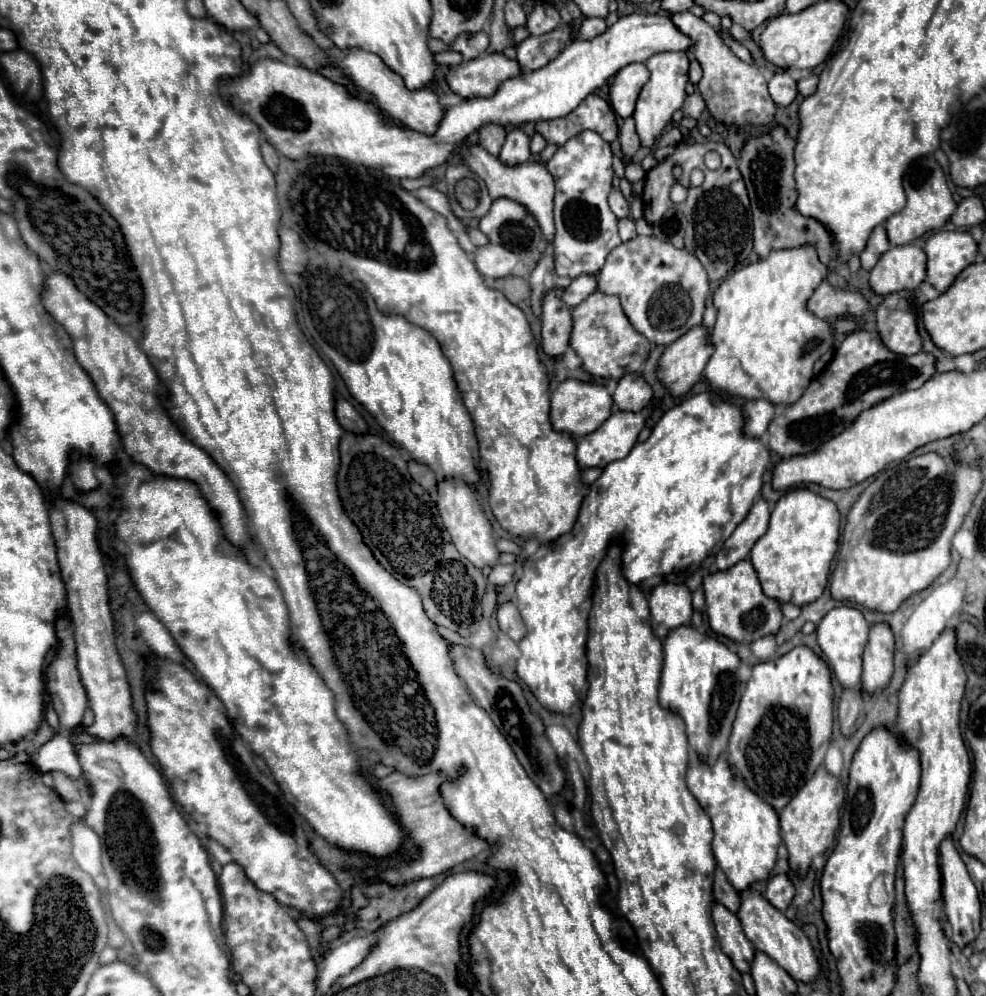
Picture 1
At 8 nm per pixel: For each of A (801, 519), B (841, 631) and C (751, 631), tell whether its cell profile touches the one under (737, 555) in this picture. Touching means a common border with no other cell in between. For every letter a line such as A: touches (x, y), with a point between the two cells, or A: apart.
A: touches (761, 535)
B: apart
C: touches (732, 566)

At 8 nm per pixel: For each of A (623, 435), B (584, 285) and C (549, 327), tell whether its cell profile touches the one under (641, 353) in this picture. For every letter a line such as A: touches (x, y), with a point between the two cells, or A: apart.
A: apart
B: touches (584, 299)
C: touches (570, 328)

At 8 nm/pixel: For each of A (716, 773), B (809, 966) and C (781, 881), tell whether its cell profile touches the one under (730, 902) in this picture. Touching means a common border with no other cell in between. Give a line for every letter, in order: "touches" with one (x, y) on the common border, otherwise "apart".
A: touches (728, 880)
B: touches (740, 903)
C: apart

